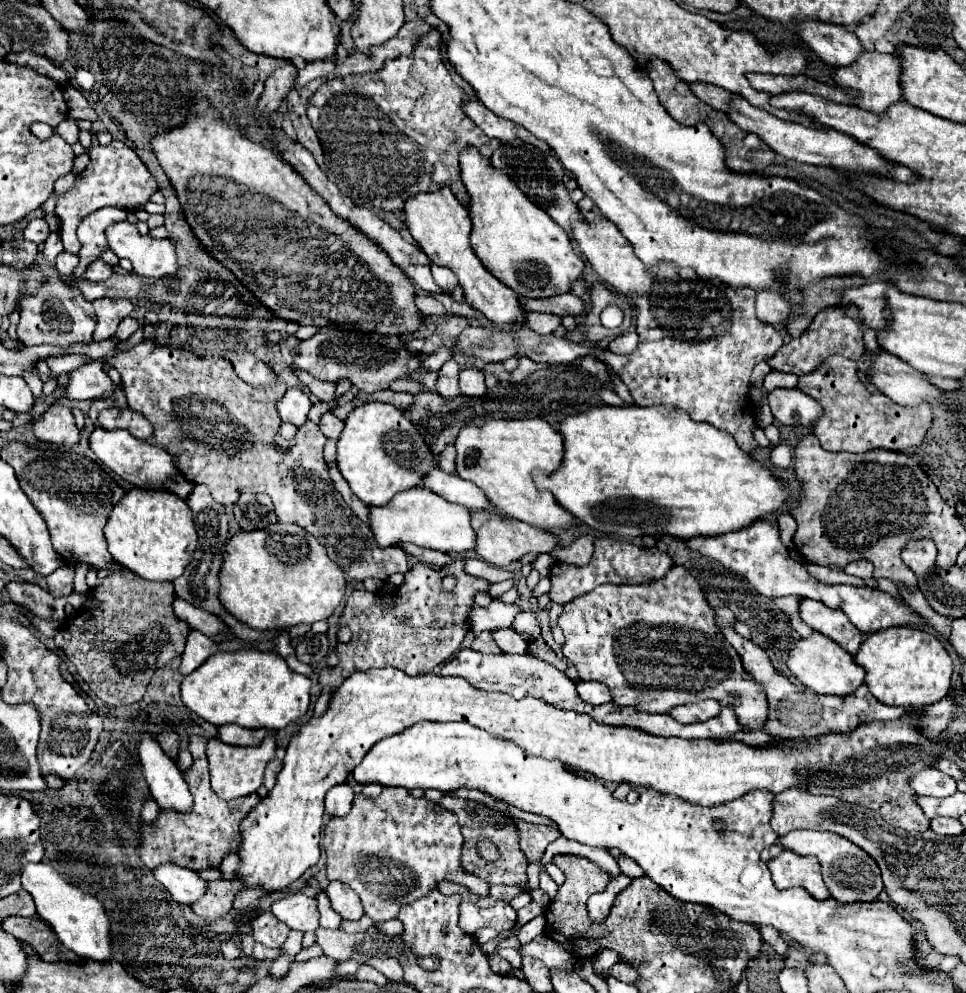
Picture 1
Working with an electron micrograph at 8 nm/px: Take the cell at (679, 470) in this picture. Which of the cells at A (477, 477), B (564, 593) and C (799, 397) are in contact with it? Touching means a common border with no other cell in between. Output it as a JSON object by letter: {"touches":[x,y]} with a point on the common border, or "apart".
{"A":{"touches":[551,474]},"B":{"touches":[622,538]},"C":"apart"}

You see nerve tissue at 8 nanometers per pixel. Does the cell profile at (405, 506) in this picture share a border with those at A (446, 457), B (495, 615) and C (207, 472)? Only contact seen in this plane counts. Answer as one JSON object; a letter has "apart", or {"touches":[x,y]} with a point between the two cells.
{"A":"apart","B":"apart","C":{"touches":[377,542]}}

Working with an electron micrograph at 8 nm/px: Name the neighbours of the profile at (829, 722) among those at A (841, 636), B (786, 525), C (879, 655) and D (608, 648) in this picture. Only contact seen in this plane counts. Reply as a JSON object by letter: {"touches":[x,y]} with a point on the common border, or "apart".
{"A":"apart","B":"apart","C":{"touches":[881,701]},"D":{"touches":[748,674]}}

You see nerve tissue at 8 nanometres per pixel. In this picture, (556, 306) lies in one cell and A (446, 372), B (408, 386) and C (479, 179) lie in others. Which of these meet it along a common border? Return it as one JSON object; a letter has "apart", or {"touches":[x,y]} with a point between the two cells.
{"A":"apart","B":"apart","C":{"touches":[544,298]}}

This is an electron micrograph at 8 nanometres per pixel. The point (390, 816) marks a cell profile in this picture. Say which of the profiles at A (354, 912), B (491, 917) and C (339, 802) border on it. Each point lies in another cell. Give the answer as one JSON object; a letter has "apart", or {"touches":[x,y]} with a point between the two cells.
{"A":{"touches":[353,891]},"B":{"touches":[465,887]},"C":{"touches":[344,815]}}

